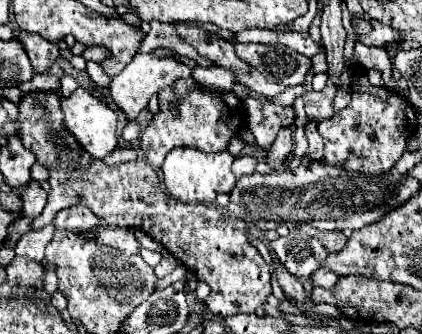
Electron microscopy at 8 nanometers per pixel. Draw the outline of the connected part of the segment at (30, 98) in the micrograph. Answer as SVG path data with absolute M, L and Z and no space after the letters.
M32 91L22 97L22 101L16 105L18 107L18 137L22 139L24 147L28 147L40 165L44 165L50 171L50 193L48 193L48 203L40 217L32 221L36 229L52 223L54 215L60 209L68 209L72 205L84 205L88 207L102 225L108 227L130 227L130 229L140 229L152 239L156 239L176 261L180 261L186 269L190 269L198 281L204 281L210 285L210 295L206 297L208 309L218 315L218 317L230 317L238 313L254 313L258 305L264 305L268 295L272 295L272 277L270 277L270 267L262 259L260 251L248 241L248 225L246 221L238 217L228 217L220 215L216 207L212 205L188 205L182 201L172 199L164 189L158 179L158 173L144 161L136 159L130 163L120 163L120 165L106 165L102 159L92 157L78 139L68 131L64 123L64 113L60 107L60 93L58 91Z

